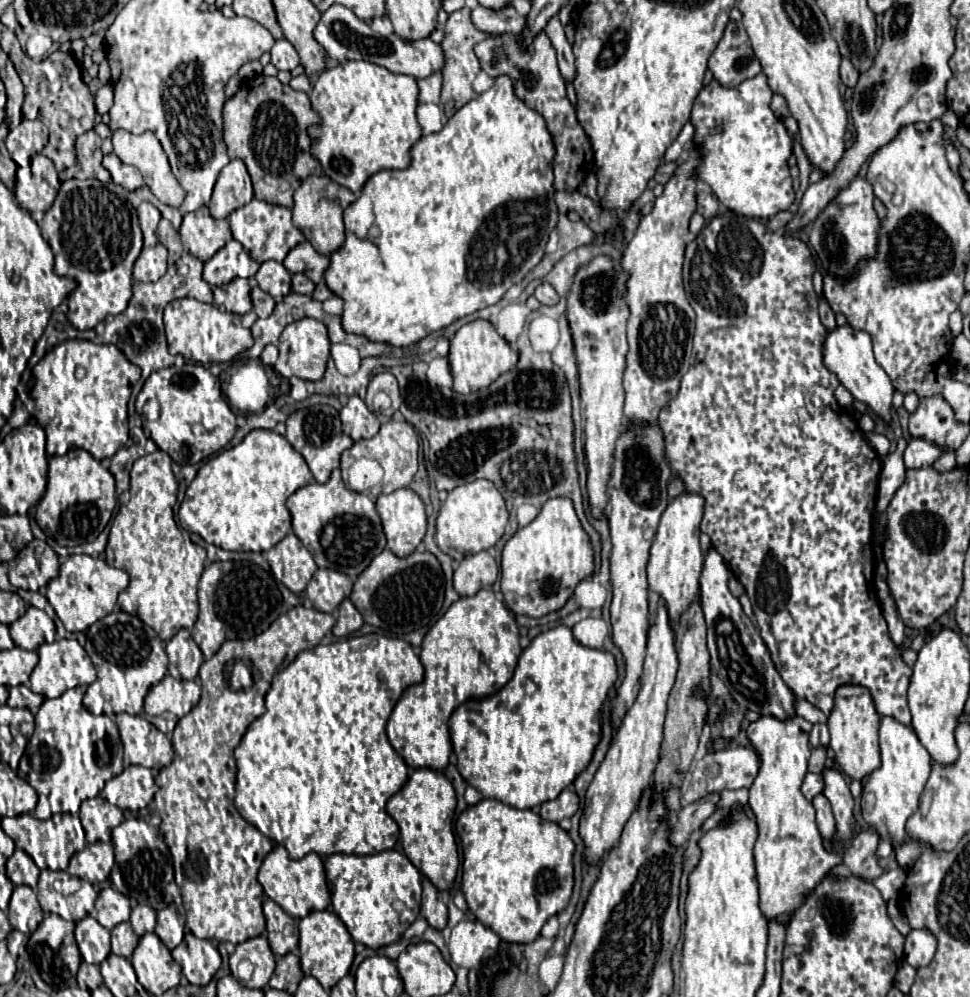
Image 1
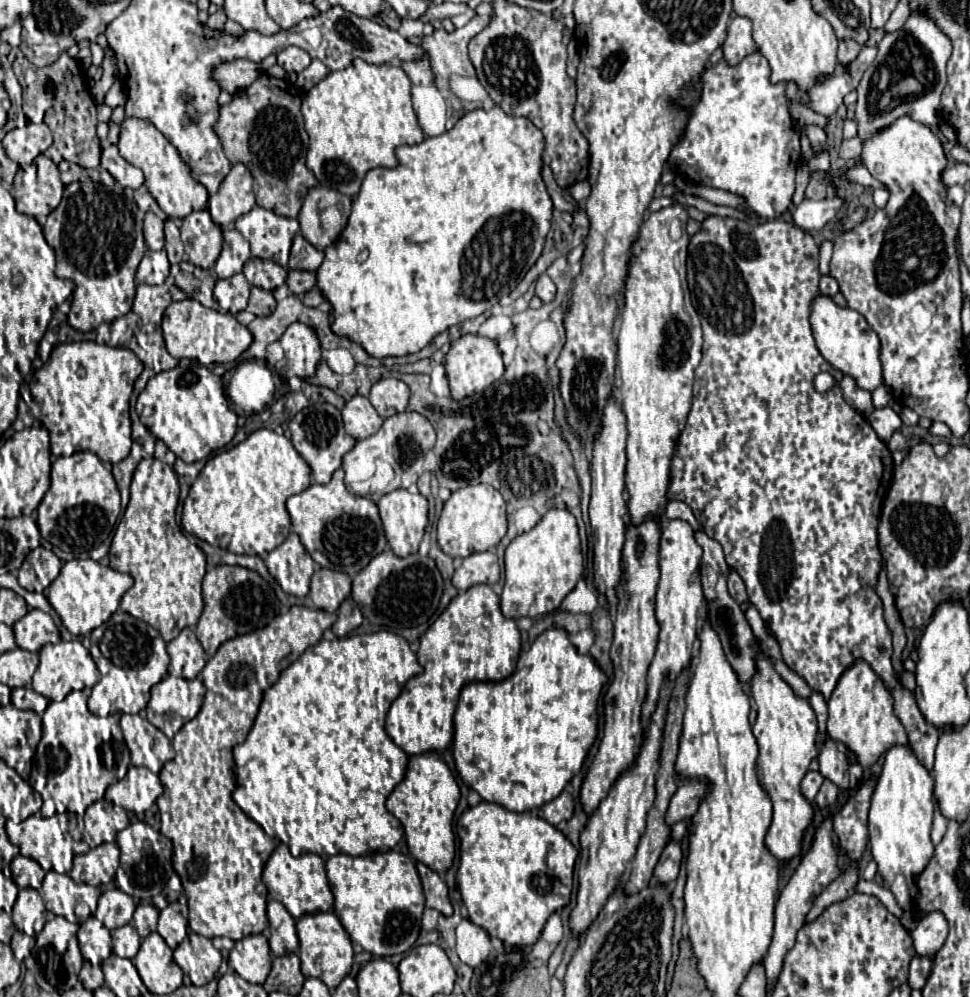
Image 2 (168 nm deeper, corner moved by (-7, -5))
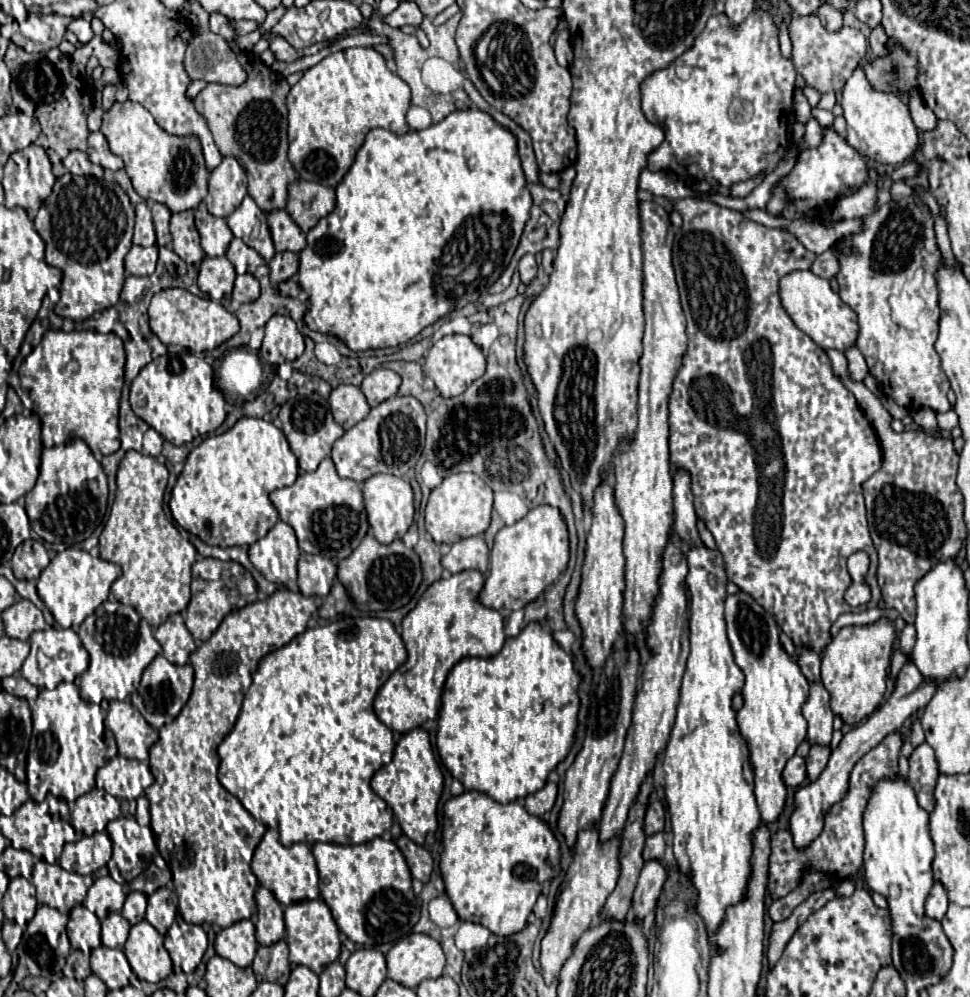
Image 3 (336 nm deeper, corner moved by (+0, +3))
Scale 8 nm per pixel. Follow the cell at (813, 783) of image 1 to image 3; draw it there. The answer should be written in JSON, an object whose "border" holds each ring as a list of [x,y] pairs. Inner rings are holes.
{"border":[[[792,756],[792,758],[786,762],[784,770],[782,770],[782,780],[784,780],[784,784],[796,788],[796,786],[800,786],[800,784],[804,782],[804,778],[806,778],[806,762],[804,762],[804,758]]]}

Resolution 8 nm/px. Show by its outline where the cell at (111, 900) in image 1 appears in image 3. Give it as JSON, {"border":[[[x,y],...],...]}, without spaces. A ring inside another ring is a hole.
{"border":[[[102,876],[102,878],[96,878],[94,884],[88,888],[84,906],[90,912],[94,912],[100,920],[104,920],[108,914],[118,912],[124,900],[126,896],[122,892],[122,886],[114,882],[110,876]]]}

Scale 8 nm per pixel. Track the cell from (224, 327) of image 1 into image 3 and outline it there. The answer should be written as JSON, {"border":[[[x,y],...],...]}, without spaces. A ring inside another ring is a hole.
{"border":[[[166,288],[156,292],[152,296],[148,316],[150,316],[150,330],[160,338],[162,344],[166,346],[178,344],[182,348],[188,348],[190,352],[214,350],[240,330],[238,318],[230,314],[222,304],[194,296],[184,288]]]}

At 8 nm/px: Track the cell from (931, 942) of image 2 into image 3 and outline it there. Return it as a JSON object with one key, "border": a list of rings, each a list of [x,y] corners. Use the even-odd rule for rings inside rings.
{"border":[[[936,882],[930,896],[928,896],[928,900],[926,900],[926,914],[930,918],[942,920],[944,914],[946,914],[946,908],[948,908],[948,892],[942,886],[942,882]]]}

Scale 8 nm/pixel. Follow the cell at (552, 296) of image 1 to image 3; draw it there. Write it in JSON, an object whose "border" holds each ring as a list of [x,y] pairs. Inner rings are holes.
{"border":[[[524,254],[524,256],[520,258],[518,270],[520,270],[522,282],[528,284],[532,278],[536,278],[536,258],[534,258],[532,254]]]}

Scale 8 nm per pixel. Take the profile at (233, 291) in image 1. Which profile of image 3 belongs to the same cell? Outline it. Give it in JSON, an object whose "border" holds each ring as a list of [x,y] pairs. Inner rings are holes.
{"border":[[[206,256],[202,260],[198,270],[198,288],[212,300],[220,300],[222,296],[230,294],[234,280],[236,272],[226,256],[216,256],[216,258]]]}

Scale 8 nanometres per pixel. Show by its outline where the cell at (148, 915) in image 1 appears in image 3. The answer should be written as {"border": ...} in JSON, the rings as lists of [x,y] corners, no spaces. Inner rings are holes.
{"border":[[[130,892],[126,896],[126,902],[124,902],[120,914],[130,924],[138,924],[140,920],[144,920],[144,910],[146,910],[146,894],[144,892]]]}

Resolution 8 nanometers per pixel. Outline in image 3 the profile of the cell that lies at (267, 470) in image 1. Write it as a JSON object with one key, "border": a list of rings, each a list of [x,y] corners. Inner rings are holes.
{"border":[[[240,418],[224,434],[204,438],[190,450],[168,506],[178,526],[210,546],[250,546],[278,522],[268,494],[296,478],[298,460],[282,430],[262,418]]]}

